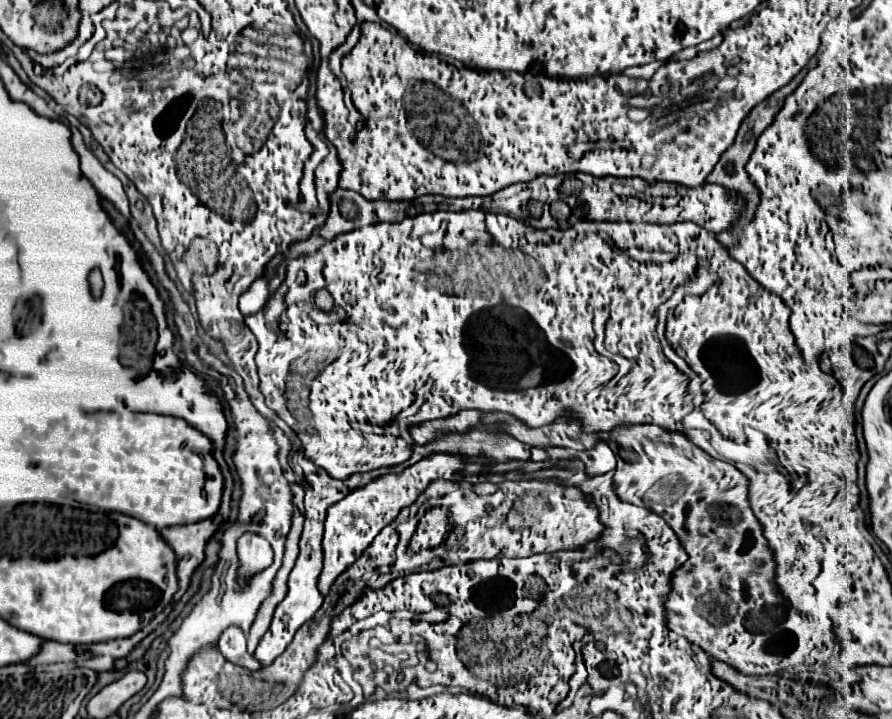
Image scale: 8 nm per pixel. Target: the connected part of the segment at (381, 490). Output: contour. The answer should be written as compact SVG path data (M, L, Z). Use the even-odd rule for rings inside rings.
M434 454L430 458L424 458L422 462L406 468L402 474L386 474L364 488L356 488L346 498L336 502L330 510L324 522L324 534L322 539L323 569L318 580L318 590L322 596L330 592L330 586L336 582L336 578L344 572L344 568L350 568L358 556L372 544L374 536L388 526L392 520L396 520L398 512L410 504L416 502L416 498L430 486L430 482L442 478L442 480L454 480L462 482L460 476L466 476L466 468L476 468L482 472L476 462L464 462L458 454ZM338 565L338 568L336 568Z

